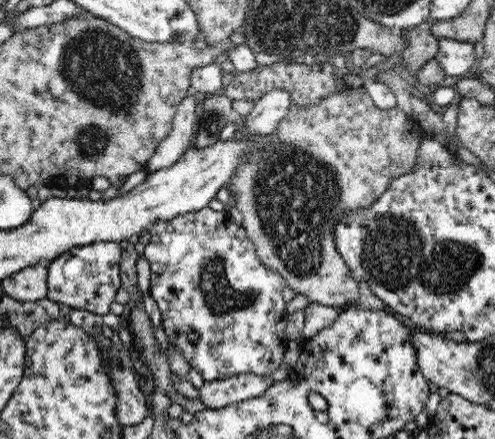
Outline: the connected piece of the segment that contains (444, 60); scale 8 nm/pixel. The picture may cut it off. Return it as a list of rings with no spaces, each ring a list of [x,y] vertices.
[[[440,38],[438,41],[440,48],[436,57],[452,81],[471,70],[478,59],[471,42],[445,38]]]

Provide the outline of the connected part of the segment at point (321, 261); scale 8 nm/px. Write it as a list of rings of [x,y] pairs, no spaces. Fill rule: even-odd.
[[[365,87],[348,90],[346,94],[328,96],[326,100],[318,102],[318,106],[310,106],[310,108],[291,106],[287,116],[280,122],[278,136],[264,136],[263,138],[254,140],[253,157],[250,158],[248,162],[244,162],[244,164],[236,170],[237,174],[228,186],[228,189],[232,190],[234,194],[233,203],[236,203],[236,208],[241,210],[244,214],[243,226],[246,227],[248,235],[252,238],[256,246],[257,256],[262,259],[262,263],[266,263],[266,265],[278,271],[278,273],[286,279],[287,286],[294,289],[296,294],[300,292],[306,294],[306,296],[308,296],[308,302],[310,303],[320,303],[323,304],[323,306],[345,308],[353,301],[357,301],[359,297],[358,284],[354,282],[348,265],[343,261],[342,257],[340,257],[340,253],[336,251],[336,247],[334,247],[333,228],[336,222],[338,222],[338,214],[348,212],[348,210],[360,210],[360,208],[370,206],[374,200],[378,200],[378,196],[382,196],[382,194],[388,190],[390,179],[406,176],[410,173],[417,162],[421,138],[422,131],[418,121],[406,115],[404,111],[398,109],[396,106],[390,110],[378,108],[376,103],[371,99],[371,96],[367,93]]]

